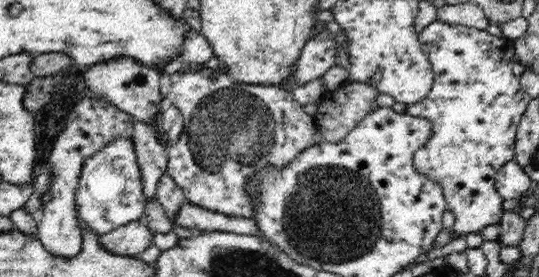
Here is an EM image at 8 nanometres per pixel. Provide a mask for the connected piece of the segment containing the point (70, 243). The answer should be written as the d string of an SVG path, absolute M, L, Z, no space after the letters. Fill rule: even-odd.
M83 98L76 108L72 109L66 128L56 138L56 144L51 150L49 157L49 168L53 174L51 184L52 200L44 206L42 219L37 224L37 239L42 243L44 249L52 256L62 258L74 258L82 250L83 229L77 216L75 192L80 178L80 170L84 166L84 160L92 156L96 150L108 145L113 139L128 136L133 138L133 116L117 110L112 104L104 100L93 100Z

